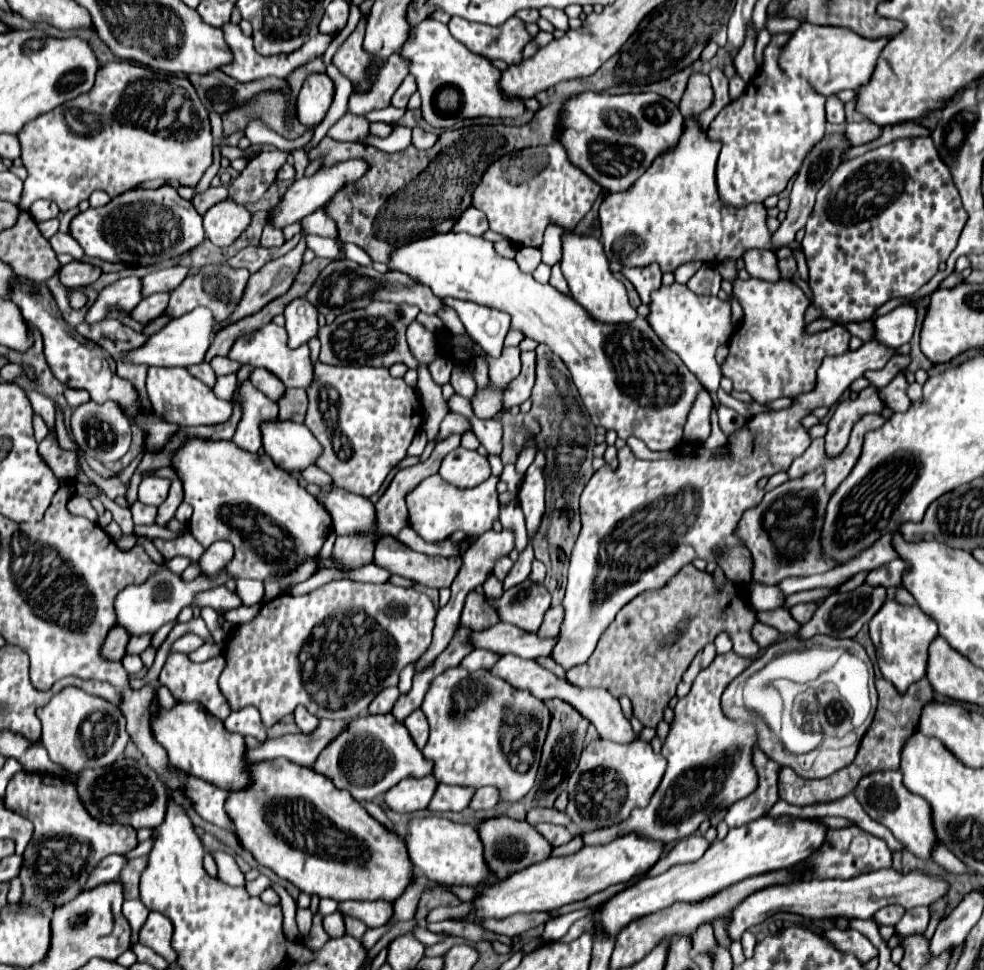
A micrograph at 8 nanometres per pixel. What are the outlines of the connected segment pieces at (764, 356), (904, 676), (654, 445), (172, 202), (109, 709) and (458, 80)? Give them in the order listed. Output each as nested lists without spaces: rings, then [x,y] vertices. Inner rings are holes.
[[[736,278],[732,286],[732,294],[744,310],[744,320],[728,340],[730,352],[722,364],[722,372],[732,380],[734,390],[748,392],[760,404],[780,396],[810,392],[816,384],[816,370],[824,356],[838,356],[848,350],[850,332],[840,324],[818,334],[806,332],[804,312],[810,300],[790,280],[770,284],[758,278]]]
[[[886,600],[884,606],[870,620],[870,638],[876,648],[876,658],[880,672],[890,680],[900,692],[906,692],[912,682],[918,682],[926,676],[928,646],[938,636],[936,622],[928,618],[918,606],[900,604],[896,600]]]
[[[464,232],[432,234],[428,238],[418,238],[416,242],[404,244],[392,252],[388,268],[408,274],[418,284],[428,286],[438,298],[452,296],[460,300],[472,300],[476,304],[508,312],[512,316],[512,328],[522,330],[526,338],[546,342],[550,350],[564,360],[564,364],[572,372],[578,394],[596,426],[614,430],[618,432],[618,438],[624,440],[628,436],[636,436],[644,440],[650,450],[672,450],[680,444],[684,422],[696,394],[702,390],[702,384],[698,382],[698,378],[694,378],[690,370],[686,370],[678,354],[664,346],[664,342],[656,336],[646,318],[638,316],[634,322],[628,324],[592,322],[586,310],[582,306],[576,306],[570,296],[564,296],[550,284],[540,284],[530,274],[524,274],[516,266],[516,260],[508,260],[496,254],[492,242],[484,240],[482,236],[472,236]]]
[[[166,184],[156,190],[134,188],[134,190],[120,194],[118,198],[112,198],[102,208],[88,208],[86,212],[76,214],[70,220],[70,236],[82,246],[86,256],[100,258],[106,262],[124,262],[130,266],[142,266],[142,264],[148,266],[148,264],[178,258],[184,252],[198,246],[204,240],[204,228],[202,228],[202,216],[194,210],[192,202],[180,198],[176,188]]]
[[[70,686],[70,688],[60,690],[46,706],[40,706],[40,708],[36,710],[36,714],[38,714],[40,722],[42,722],[42,736],[40,736],[40,740],[44,742],[50,760],[56,762],[56,764],[60,764],[60,766],[64,766],[64,770],[70,772],[70,774],[78,774],[78,772],[84,770],[84,768],[100,768],[100,766],[108,766],[108,764],[116,762],[116,760],[122,756],[126,744],[130,742],[130,736],[128,736],[128,732],[126,732],[126,728],[124,728],[124,726],[126,726],[126,720],[122,718],[122,714],[118,712],[118,708],[112,706],[110,702],[102,700],[102,698],[96,698],[96,696],[86,694],[86,692],[80,690],[80,688],[72,688],[72,686]],[[98,710],[102,710],[102,712],[114,716],[114,720],[116,720],[116,724],[118,724],[118,736],[116,736],[114,744],[108,748],[106,758],[104,758],[104,756],[88,758],[88,756],[84,754],[82,740],[80,740],[80,724],[84,722],[84,718],[88,718],[92,712],[98,712]]]
[[[434,18],[416,24],[400,56],[410,62],[408,70],[416,78],[422,96],[422,116],[432,128],[452,128],[460,118],[476,116],[518,116],[524,112],[524,102],[502,96],[498,88],[500,70],[480,54],[470,52],[464,44],[452,38],[448,26]]]

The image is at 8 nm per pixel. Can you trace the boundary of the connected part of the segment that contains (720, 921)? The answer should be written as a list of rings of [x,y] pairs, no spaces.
[[[716,918],[716,922],[714,922],[714,932],[716,932],[716,940],[722,944],[722,946],[730,946],[730,940],[728,940],[728,936],[726,936],[726,922],[724,922],[724,918]]]

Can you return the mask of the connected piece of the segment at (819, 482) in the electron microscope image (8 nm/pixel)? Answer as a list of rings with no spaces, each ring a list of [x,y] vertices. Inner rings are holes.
[[[816,468],[766,492],[758,506],[744,512],[736,526],[736,536],[752,556],[754,582],[774,586],[788,576],[812,576],[836,568],[828,558],[820,558],[820,528],[824,524],[828,498],[830,492],[824,488],[824,470]]]

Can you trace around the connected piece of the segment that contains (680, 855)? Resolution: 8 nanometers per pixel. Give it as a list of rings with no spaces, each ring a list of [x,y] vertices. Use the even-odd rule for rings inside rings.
[[[688,836],[684,840],[680,840],[670,852],[668,856],[662,856],[642,878],[652,878],[656,874],[662,874],[664,870],[668,870],[674,864],[682,864],[682,862],[696,862],[698,858],[702,858],[702,854],[708,850],[710,842],[704,836]]]

